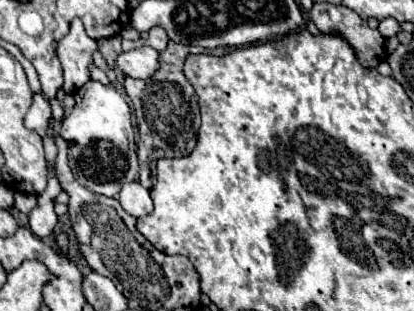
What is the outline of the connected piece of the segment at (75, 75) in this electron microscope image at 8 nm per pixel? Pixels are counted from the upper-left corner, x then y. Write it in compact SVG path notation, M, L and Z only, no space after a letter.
M73 19L69 33L57 43L57 57L65 71L65 83L63 83L65 93L77 91L91 79L89 65L93 61L91 55L95 49L97 41L85 33L81 19Z

